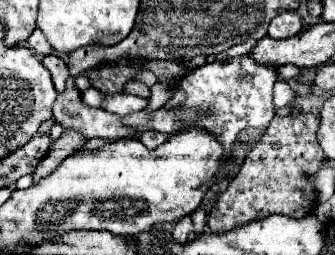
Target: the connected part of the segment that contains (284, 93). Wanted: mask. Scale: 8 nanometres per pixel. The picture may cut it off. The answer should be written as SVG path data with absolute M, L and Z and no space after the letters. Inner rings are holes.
M276 82L274 84L274 106L282 108L282 106L290 106L294 98L294 90L290 90L288 82Z

